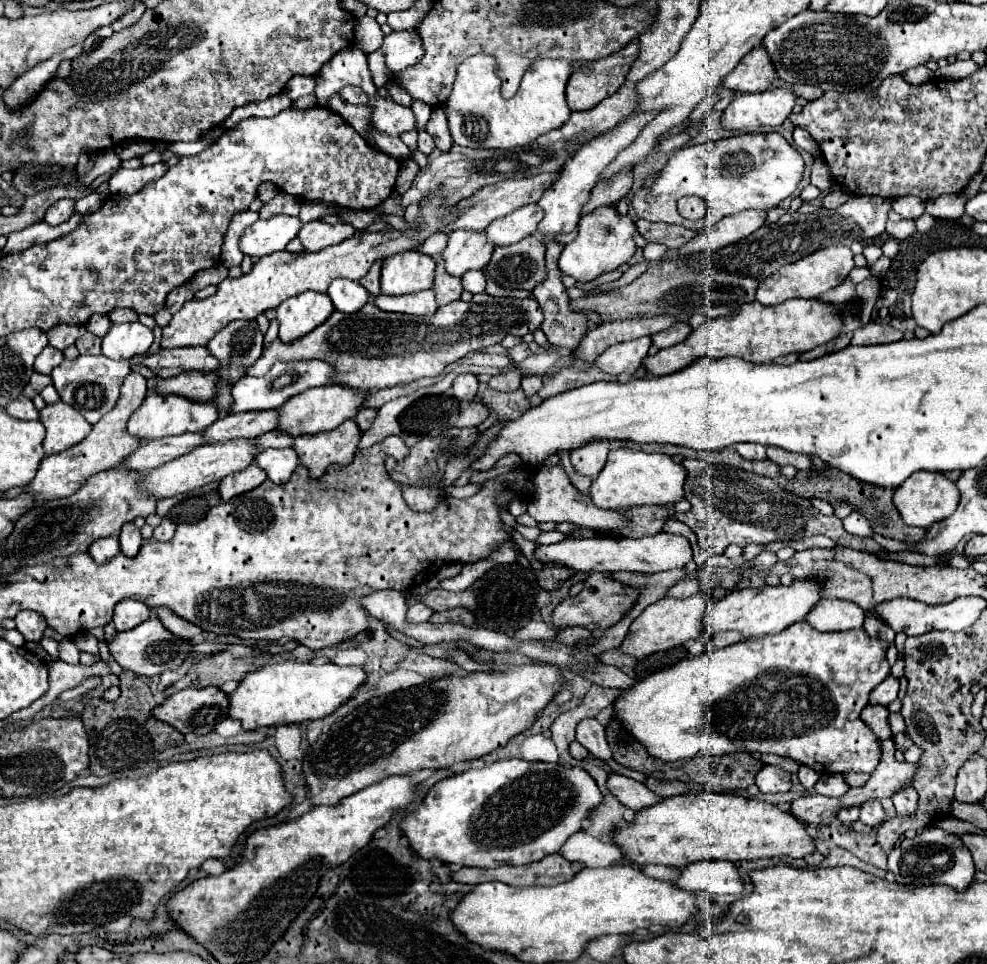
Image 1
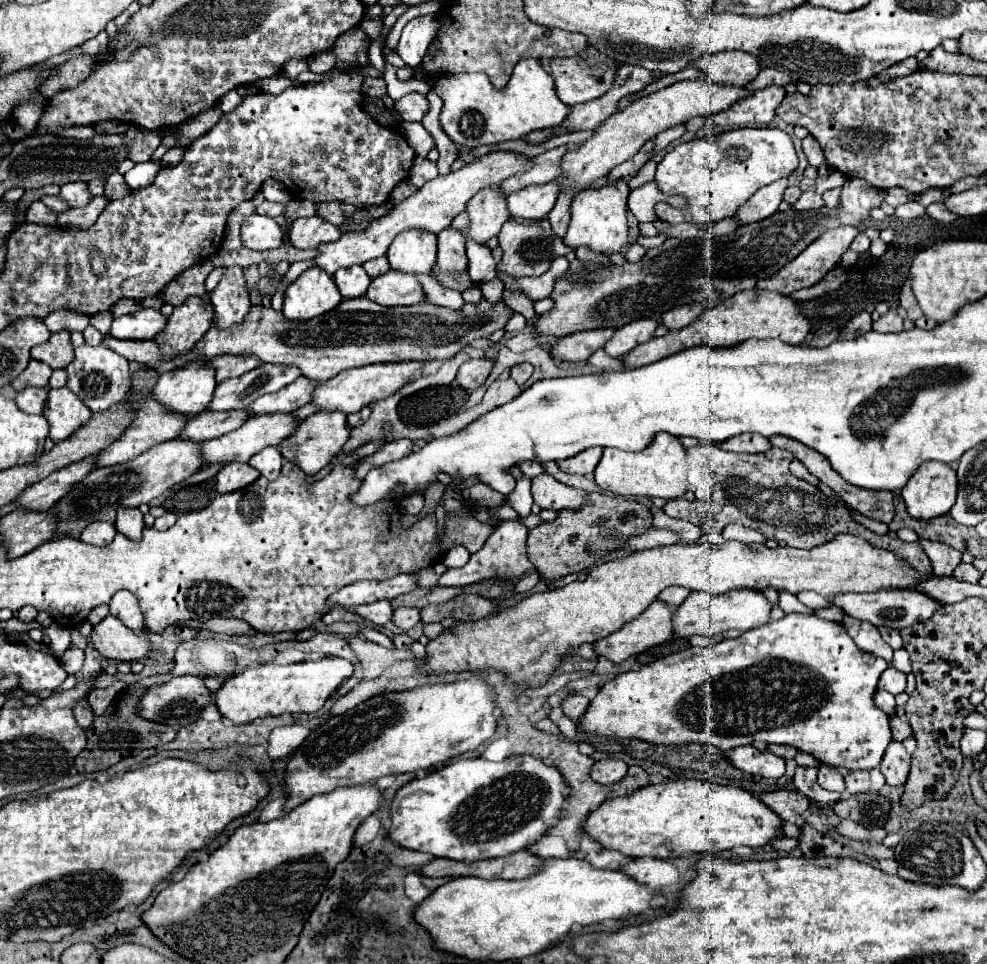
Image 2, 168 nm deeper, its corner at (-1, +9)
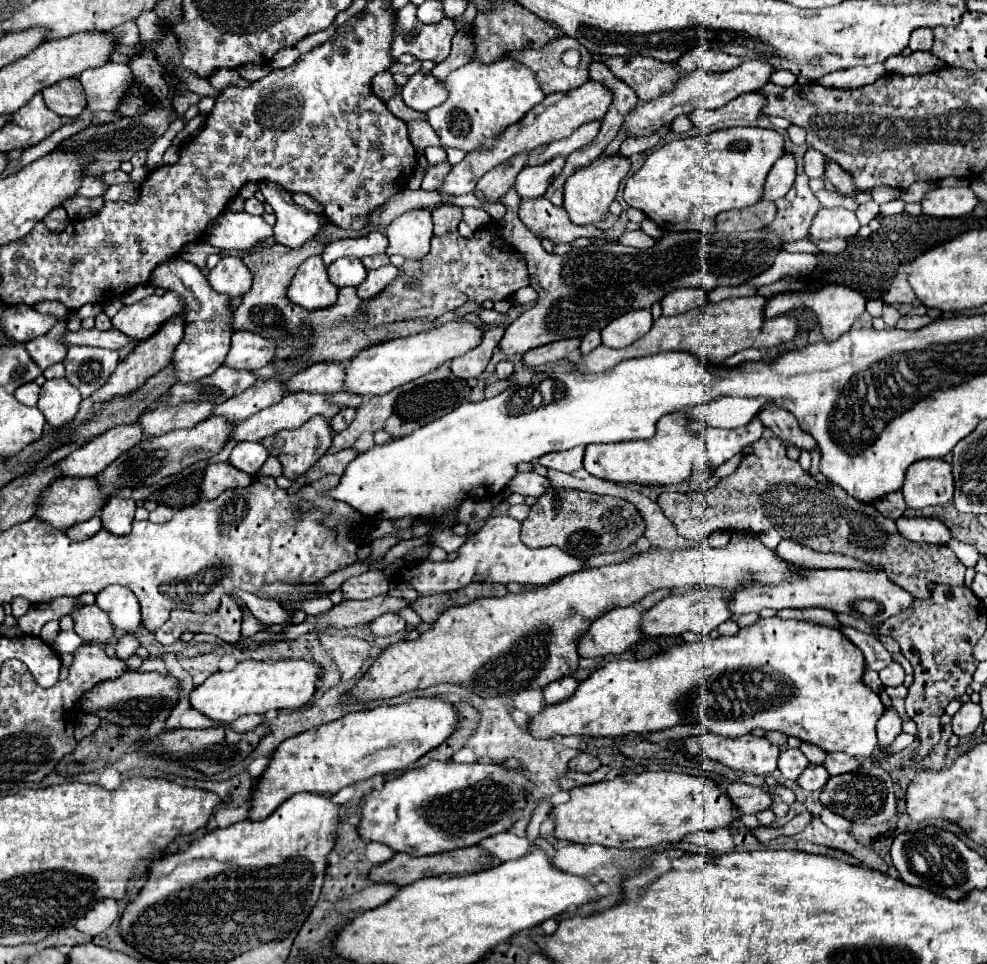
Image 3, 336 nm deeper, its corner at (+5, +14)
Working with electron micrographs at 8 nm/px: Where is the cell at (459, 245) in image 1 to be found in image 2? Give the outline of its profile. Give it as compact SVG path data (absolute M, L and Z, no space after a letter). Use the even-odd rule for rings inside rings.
M500 185L478 191L470 199L466 213L470 215L470 227L462 233L478 243L486 243L490 237L496 237L502 223L510 219L506 197L502 195Z

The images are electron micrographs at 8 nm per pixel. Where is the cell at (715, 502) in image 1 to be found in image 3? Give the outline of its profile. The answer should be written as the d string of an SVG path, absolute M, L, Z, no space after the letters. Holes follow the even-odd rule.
M760 438L752 446L748 446L750 452L742 454L740 466L736 468L734 474L722 478L714 488L708 492L662 492L658 496L658 506L670 518L678 534L684 538L692 538L696 542L702 542L710 532L714 530L732 530L732 532L760 532L768 530L770 526L780 532L782 538L794 540L802 546L808 546L816 552L838 552L844 556L852 556L856 560L868 562L868 564L882 564L884 572L892 582L908 590L914 598L928 598L928 584L950 584L950 586L960 586L964 584L964 570L966 566L956 558L956 554L948 546L934 546L934 544L918 544L902 538L896 530L894 520L884 518L874 506L866 506L864 502L852 498L848 492L844 492L836 484L826 484L826 482L816 482L808 472L800 468L798 462L790 460L786 456L786 446L778 438Z

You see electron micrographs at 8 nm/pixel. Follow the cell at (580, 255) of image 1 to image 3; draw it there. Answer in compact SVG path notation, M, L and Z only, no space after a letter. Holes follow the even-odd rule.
M612 156L612 158L598 158L590 166L576 170L564 184L564 208L570 216L570 220L578 226L602 222L608 214L610 204L616 198L620 180L628 174L628 168L630 168L630 162L626 158Z

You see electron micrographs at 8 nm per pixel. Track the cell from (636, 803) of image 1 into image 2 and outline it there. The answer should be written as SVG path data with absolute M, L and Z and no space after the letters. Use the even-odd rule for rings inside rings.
M618 757L600 759L590 769L590 777L600 785L618 783L618 781L622 781L622 777L626 777L626 763L622 759L618 759Z

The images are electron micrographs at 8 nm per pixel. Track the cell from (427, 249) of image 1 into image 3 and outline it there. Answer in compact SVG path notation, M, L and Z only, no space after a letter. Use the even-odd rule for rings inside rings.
M466 206L466 208L462 208L462 220L476 232L480 226L484 228L492 218L490 218L488 212L484 212L484 210L480 210L480 208L470 208L470 206Z

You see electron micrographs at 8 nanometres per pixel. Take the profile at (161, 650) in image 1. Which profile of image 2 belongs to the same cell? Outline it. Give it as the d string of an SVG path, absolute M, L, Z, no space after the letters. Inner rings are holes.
M108 615L94 625L90 641L94 649L106 659L138 661L148 651L146 635L148 631L144 631L142 635L134 635L134 631L124 627L120 619L116 619L114 615Z

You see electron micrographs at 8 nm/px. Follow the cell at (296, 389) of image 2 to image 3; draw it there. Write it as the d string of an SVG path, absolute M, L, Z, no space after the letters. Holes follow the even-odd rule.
M316 364L308 370L292 374L282 382L286 394L308 392L308 394L330 394L340 392L344 382L344 364Z

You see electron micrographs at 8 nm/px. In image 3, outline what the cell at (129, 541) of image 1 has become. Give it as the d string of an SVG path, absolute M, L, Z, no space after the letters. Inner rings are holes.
M120 496L110 498L102 508L104 528L118 536L130 534L132 522L134 522L134 510L136 510L136 504L132 498L120 498Z

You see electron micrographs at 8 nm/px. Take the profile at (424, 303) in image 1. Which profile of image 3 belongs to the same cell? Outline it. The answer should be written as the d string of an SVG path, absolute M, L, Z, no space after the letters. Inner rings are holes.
M392 264L368 272L366 280L358 286L358 296L364 298L364 300L376 298L378 294L384 292L384 288L386 288L392 280L396 280L396 276L398 276L398 268L392 266Z

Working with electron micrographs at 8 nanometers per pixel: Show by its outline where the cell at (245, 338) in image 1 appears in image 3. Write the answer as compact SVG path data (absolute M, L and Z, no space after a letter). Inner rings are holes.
M222 256L218 266L208 274L208 282L216 292L228 294L230 300L236 300L248 294L252 286L252 274L244 266L242 258Z

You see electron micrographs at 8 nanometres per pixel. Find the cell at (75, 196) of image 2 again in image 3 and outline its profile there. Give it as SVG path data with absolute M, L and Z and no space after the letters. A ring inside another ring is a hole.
M84 176L82 182L80 182L80 188L76 192L76 196L84 196L84 198L96 198L96 196L102 196L106 192L106 184L100 180L100 178L94 178L94 176Z

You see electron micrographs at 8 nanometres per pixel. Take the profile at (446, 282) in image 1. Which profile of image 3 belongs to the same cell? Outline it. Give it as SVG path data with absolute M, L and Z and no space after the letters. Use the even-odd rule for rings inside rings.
M454 204L438 206L438 208L432 212L434 234L448 234L448 232L452 232L452 230L458 230L460 216L462 216L462 208L460 208L460 206L454 206Z

